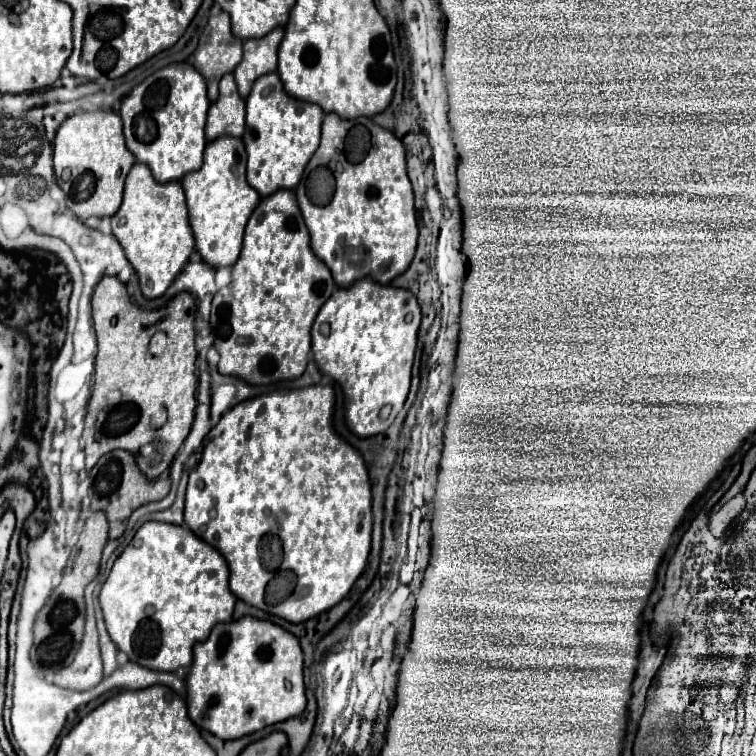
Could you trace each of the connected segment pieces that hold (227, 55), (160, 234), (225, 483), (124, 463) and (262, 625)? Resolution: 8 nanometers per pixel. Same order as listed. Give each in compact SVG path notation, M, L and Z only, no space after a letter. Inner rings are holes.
M220 11L212 15L200 35L198 49L194 53L194 67L202 71L208 85L208 99L218 99L218 83L224 73L234 71L242 59L242 39L232 33L230 15Z
M134 163L126 177L124 201L112 217L112 233L126 251L128 261L140 277L142 293L150 299L164 295L178 271L194 251L194 235L188 223L184 189L178 181L158 183L144 163Z
M310 385L310 387L304 387L304 389L282 389L284 393L268 393L268 395L260 395L260 397L252 397L252 399L246 399L238 405L234 405L232 409L228 409L222 419L218 421L216 427L212 427L212 431L208 433L208 439L212 439L210 443L206 443L204 447L204 453L202 453L202 459L200 463L196 465L196 469L190 473L190 481L188 481L188 489L186 489L186 511L184 511L184 521L186 525L202 539L206 539L208 545L216 547L228 561L228 567L230 567L230 587L232 587L232 593L258 607L258 609L264 609L264 611L270 611L272 615L278 615L278 617L284 617L286 621L290 623L302 623L306 619L312 619L316 617L318 613L322 611L328 611L330 607L334 607L338 601L342 601L348 591L352 589L352 585L356 583L356 579L362 575L362 571L366 569L366 563L368 563L368 555L370 555L370 533L372 533L372 491L370 491L370 477L368 477L368 469L366 469L366 463L360 455L358 449L354 449L348 441L344 441L336 429L334 429L334 403L336 403L336 395L334 395L334 389L330 385ZM264 473L272 473L276 477L276 481L272 485L278 485L278 497L274 499L264 499ZM258 505L274 505L274 509L268 509L272 513L264 513L262 517L258 515ZM254 517L260 517L264 519L266 527L274 527L274 521L276 525L280 525L280 539L282 539L282 547L284 547L284 561L282 561L282 567L280 569L288 569L288 571L294 571L296 577L298 577L298 583L292 591L290 597L282 599L280 601L280 607L270 607L268 601L266 601L266 587L268 583L272 581L272 577L278 573L278 571L266 571L264 565L262 565L262 559L260 559L260 553L258 553L258 543L256 543L256 529L254 529Z
M114 449L114 451L106 453L96 463L90 477L94 479L94 497L90 497L92 499L90 509L106 513L108 523L110 523L110 539L116 539L124 533L128 517L132 515L132 511L136 507L150 503L150 501L160 501L170 491L170 473L168 471L162 473L158 479L148 479L138 469L134 455L130 451L124 451L124 449Z
M240 617L236 621L228 621L228 623L218 623L210 637L202 643L196 643L194 647L194 661L192 661L192 669L186 677L186 685L188 685L188 715L190 719L200 727L200 729L206 729L210 733L214 733L216 737L220 739L238 739L242 735L248 735L248 733L254 733L254 731L260 731L264 729L266 725L274 725L274 723L280 723L280 721L286 721L290 717L296 717L300 715L304 709L306 709L306 687L304 687L304 655L302 655L302 647L300 647L300 641L296 639L296 635L292 635L290 631L282 629L280 625L268 621L268 619L256 619L256 617Z

